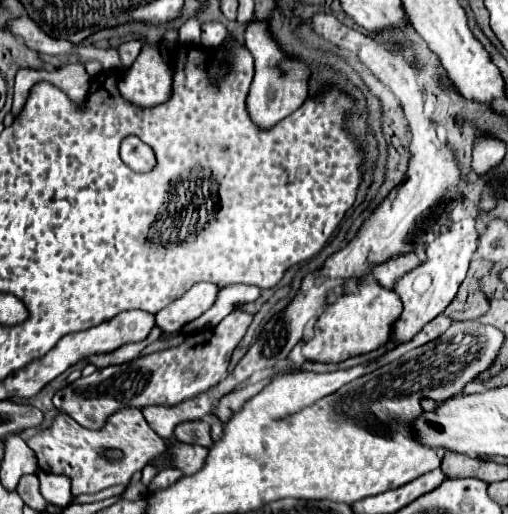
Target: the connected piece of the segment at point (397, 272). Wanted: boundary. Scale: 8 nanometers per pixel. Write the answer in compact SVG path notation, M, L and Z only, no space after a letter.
M409 253L409 255L399 255L395 259L389 259L383 265L377 265L373 269L373 277L379 281L379 285L393 289L395 281L399 277L403 277L403 273L409 273L411 269L417 269L423 263L425 255L417 255L417 253Z

